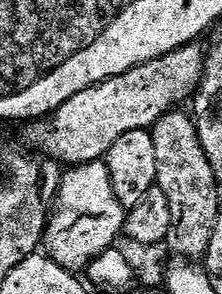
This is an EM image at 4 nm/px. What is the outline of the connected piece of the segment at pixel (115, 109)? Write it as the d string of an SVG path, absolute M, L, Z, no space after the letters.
M198 44L181 46L120 76L104 80L92 88L84 88L84 92L76 92L72 100L54 111L49 120L27 125L30 126L26 130L26 138L31 142L29 145L39 155L67 167L86 166L105 159L120 136L137 130L150 130L160 116L181 107L181 102L189 103L198 93L205 63L206 50L203 47L198 47Z

